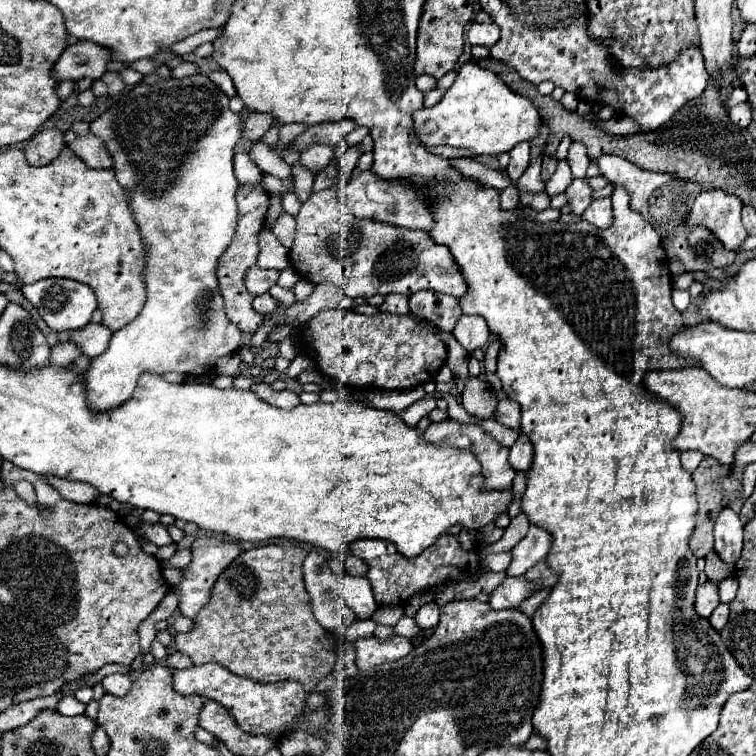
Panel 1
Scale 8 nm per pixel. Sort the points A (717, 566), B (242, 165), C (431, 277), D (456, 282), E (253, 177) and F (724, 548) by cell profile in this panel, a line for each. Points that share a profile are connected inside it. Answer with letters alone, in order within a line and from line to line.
A
B E
C D
F

